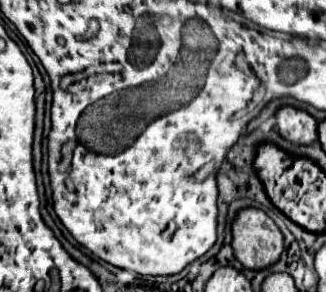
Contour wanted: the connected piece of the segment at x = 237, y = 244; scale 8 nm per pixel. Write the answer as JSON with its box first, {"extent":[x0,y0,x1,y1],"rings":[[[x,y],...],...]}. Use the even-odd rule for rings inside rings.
{"extent":[233,207,283,271],"rings":[[[247,207],[233,221],[233,251],[245,269],[261,271],[283,253],[283,233],[261,209]]]}

